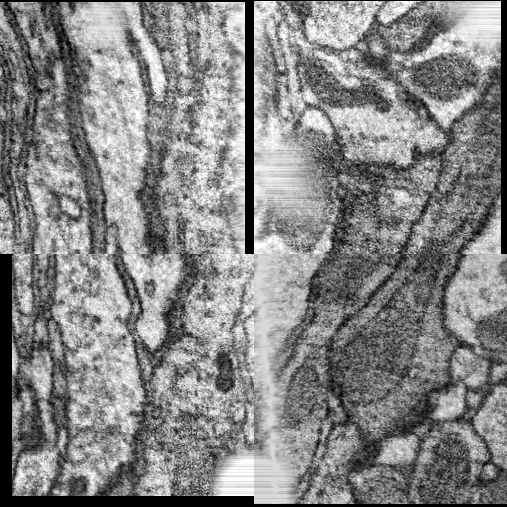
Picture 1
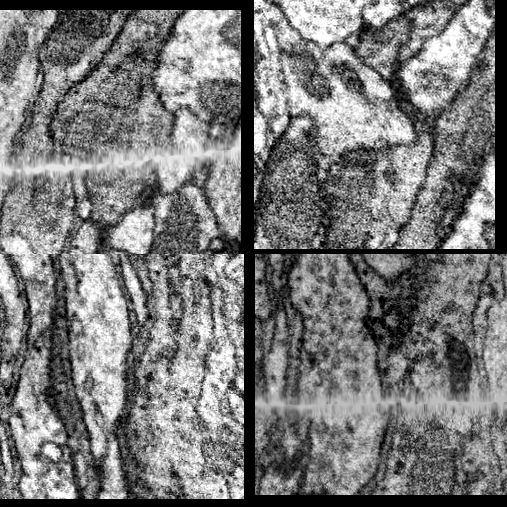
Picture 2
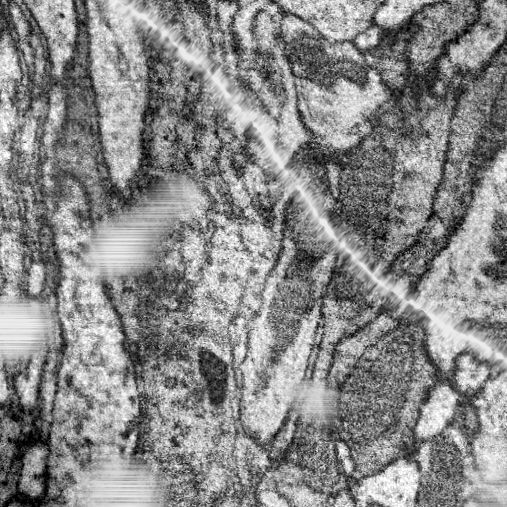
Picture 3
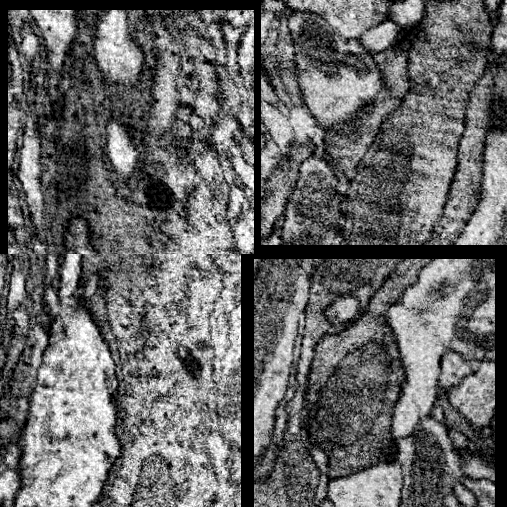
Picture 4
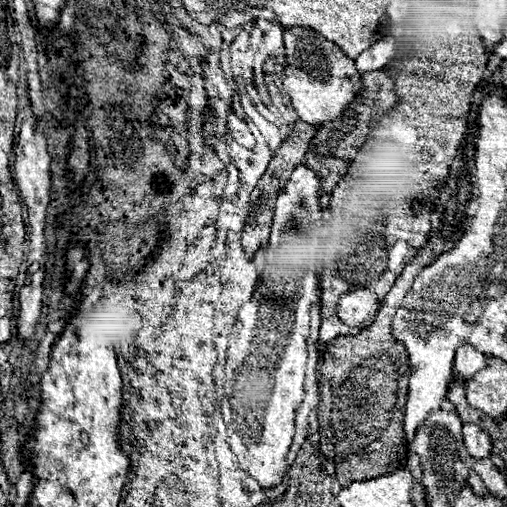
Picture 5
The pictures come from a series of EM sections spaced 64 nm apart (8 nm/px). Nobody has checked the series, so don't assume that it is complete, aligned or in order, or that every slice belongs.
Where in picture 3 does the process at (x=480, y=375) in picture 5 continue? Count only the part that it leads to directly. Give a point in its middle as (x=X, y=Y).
(x=497, y=458)

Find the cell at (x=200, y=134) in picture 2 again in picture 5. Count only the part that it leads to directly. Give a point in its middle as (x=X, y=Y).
(x=469, y=361)

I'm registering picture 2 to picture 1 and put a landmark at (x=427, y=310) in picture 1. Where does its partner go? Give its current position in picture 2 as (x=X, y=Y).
(x=150, y=76)

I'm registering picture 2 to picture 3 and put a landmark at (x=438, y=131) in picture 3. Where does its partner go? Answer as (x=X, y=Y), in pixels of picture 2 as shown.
(x=424, y=131)

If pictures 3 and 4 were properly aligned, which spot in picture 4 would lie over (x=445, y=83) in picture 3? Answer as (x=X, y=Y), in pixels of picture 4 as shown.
(x=458, y=79)

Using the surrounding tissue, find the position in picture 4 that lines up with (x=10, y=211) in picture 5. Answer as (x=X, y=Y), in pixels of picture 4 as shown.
(x=15, y=215)

